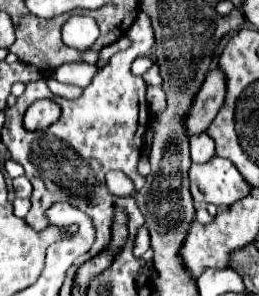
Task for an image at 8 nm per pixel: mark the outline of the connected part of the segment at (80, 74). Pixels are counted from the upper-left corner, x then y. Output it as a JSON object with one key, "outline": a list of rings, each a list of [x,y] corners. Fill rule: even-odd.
{"outline":[[[65,64],[59,70],[55,70],[51,76],[59,82],[79,84],[81,88],[85,88],[91,84],[91,80],[95,78],[97,72],[99,72],[99,68],[95,64]]]}

